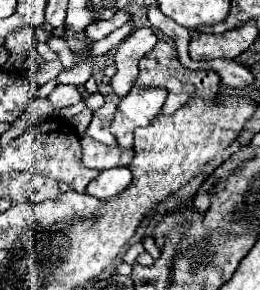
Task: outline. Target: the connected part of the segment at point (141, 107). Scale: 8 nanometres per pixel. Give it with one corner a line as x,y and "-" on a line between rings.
133,87
129,95
125,95
117,105
115,119
111,123
111,133
119,139
127,133
135,133
135,129
139,127
149,127
153,117
159,115
165,97
165,89

